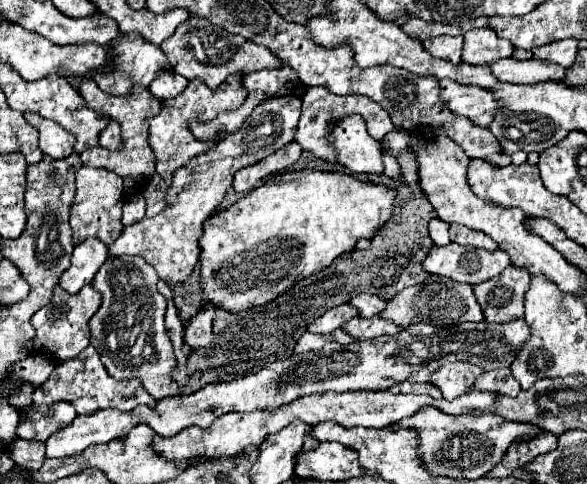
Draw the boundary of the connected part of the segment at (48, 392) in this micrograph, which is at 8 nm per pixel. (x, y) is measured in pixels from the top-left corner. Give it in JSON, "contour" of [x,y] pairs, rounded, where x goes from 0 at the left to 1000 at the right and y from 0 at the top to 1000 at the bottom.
{"contour":[[[148,715],[128,744],[114,744],[94,756],[83,785],[60,802],[56,810],[56,835],[90,835],[101,826],[114,826],[131,843],[131,855],[155,855],[162,847],[175,843],[199,843],[199,847],[227,847],[237,835],[264,839],[267,826],[254,818],[237,785],[196,785],[182,773],[175,760],[175,748],[169,744],[169,727],[158,715]]]}

